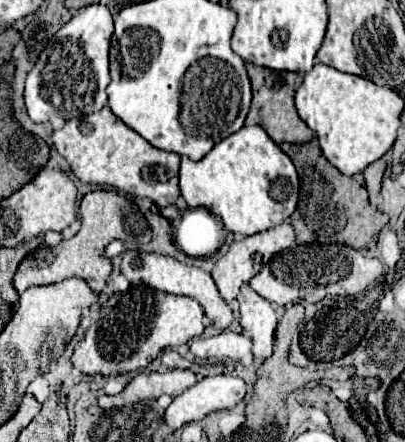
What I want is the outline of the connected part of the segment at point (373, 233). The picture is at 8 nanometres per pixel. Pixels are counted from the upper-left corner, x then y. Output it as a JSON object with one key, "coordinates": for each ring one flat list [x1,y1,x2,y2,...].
{"coordinates":[[318,140,308,144,282,144,282,152,290,156,300,176,300,202,298,212,302,214,306,226,316,234,322,244,346,244,352,248,372,248,376,246,382,226,388,222,386,214,374,212,368,204,368,192,362,174,344,176,334,168,320,152]]}

